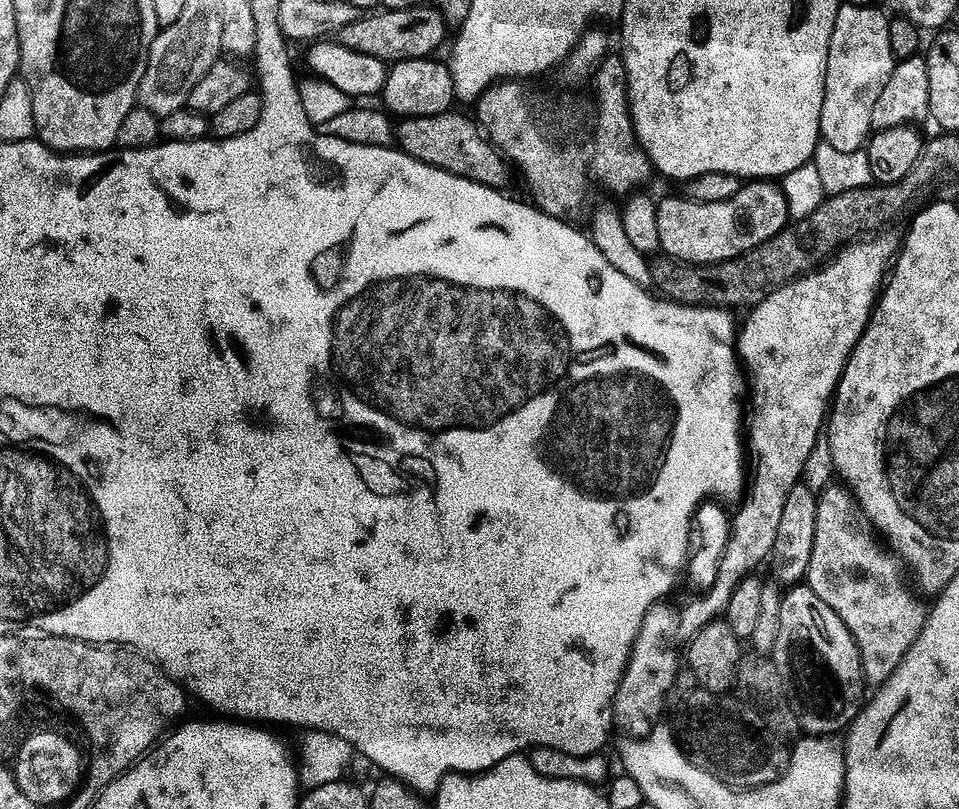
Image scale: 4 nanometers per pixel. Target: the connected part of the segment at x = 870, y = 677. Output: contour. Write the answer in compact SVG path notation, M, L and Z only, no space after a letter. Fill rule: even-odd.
M844 486L821 491L817 506L817 534L806 584L845 623L856 639L869 685L887 684L914 642L918 642L928 621L929 605L924 605L925 601L910 584L908 589L907 583L905 565L878 539L855 495Z

